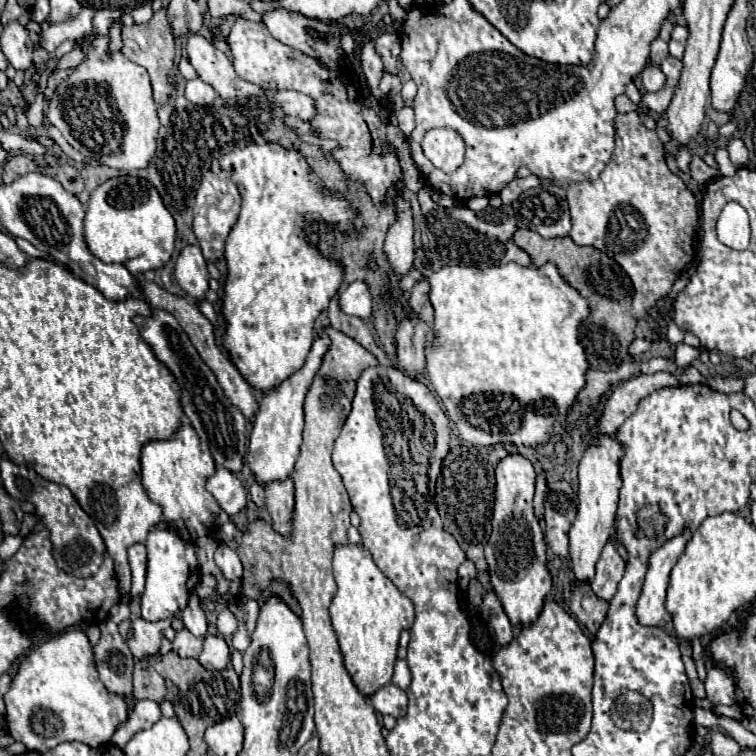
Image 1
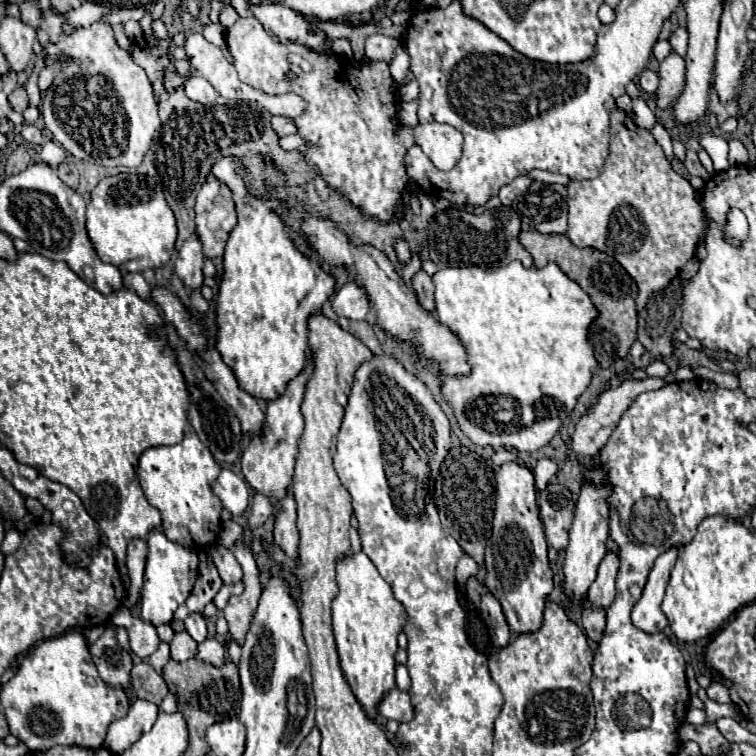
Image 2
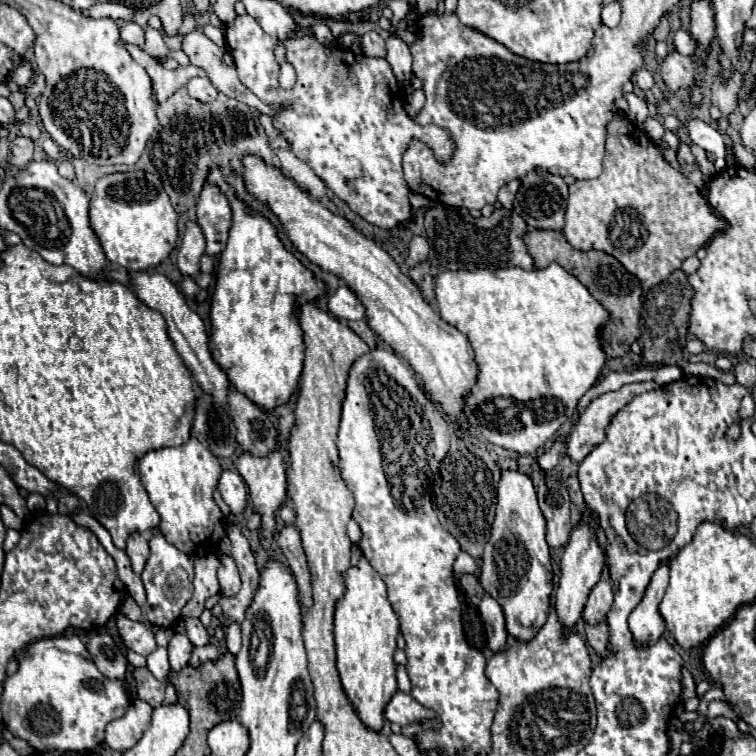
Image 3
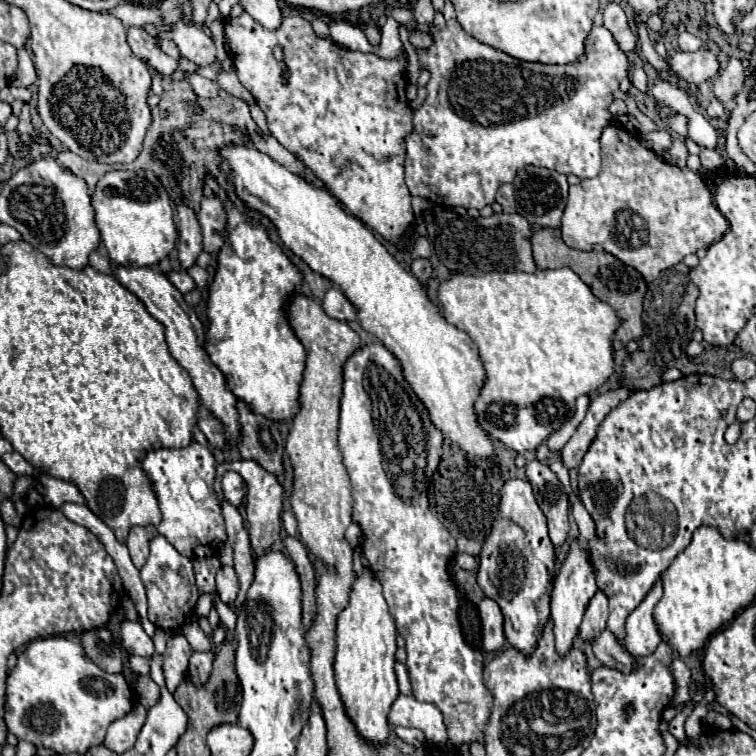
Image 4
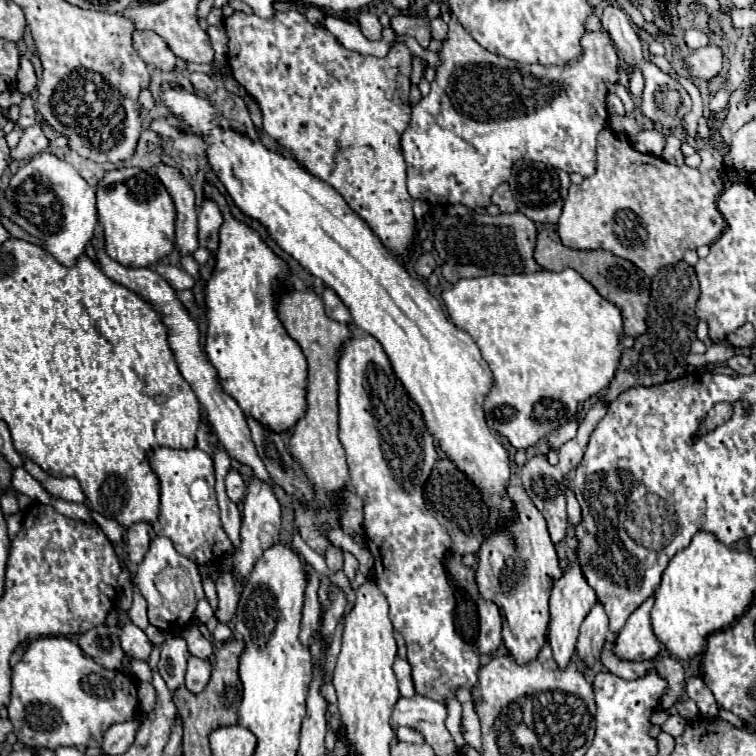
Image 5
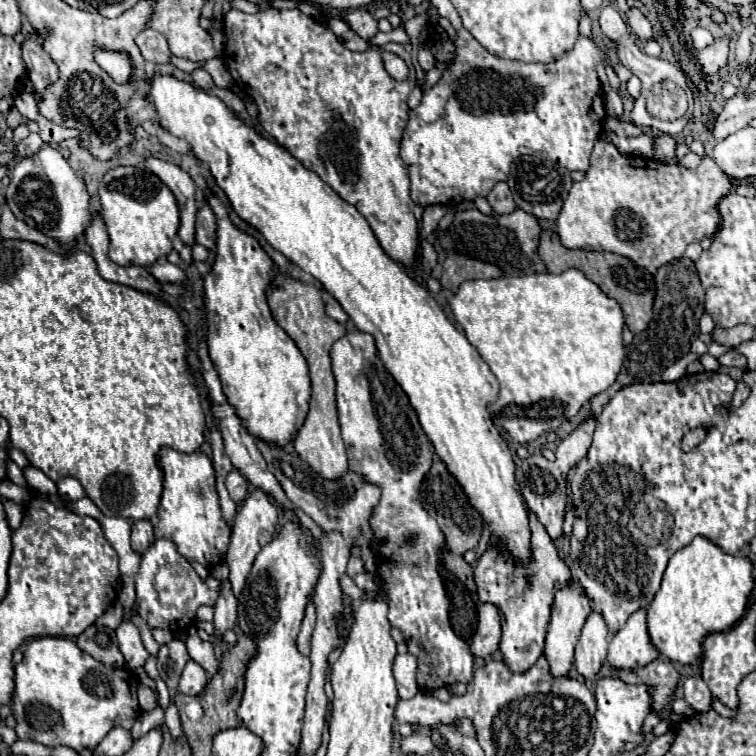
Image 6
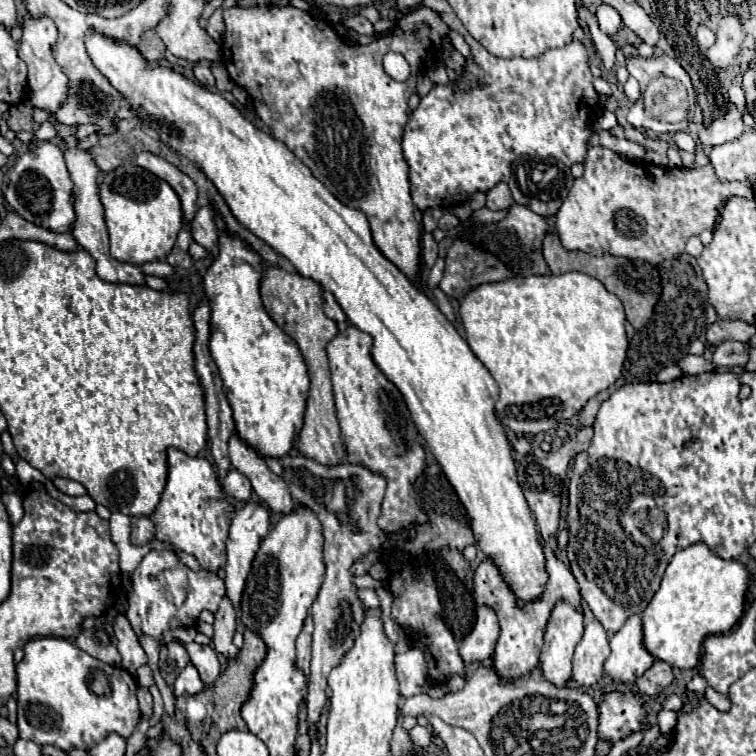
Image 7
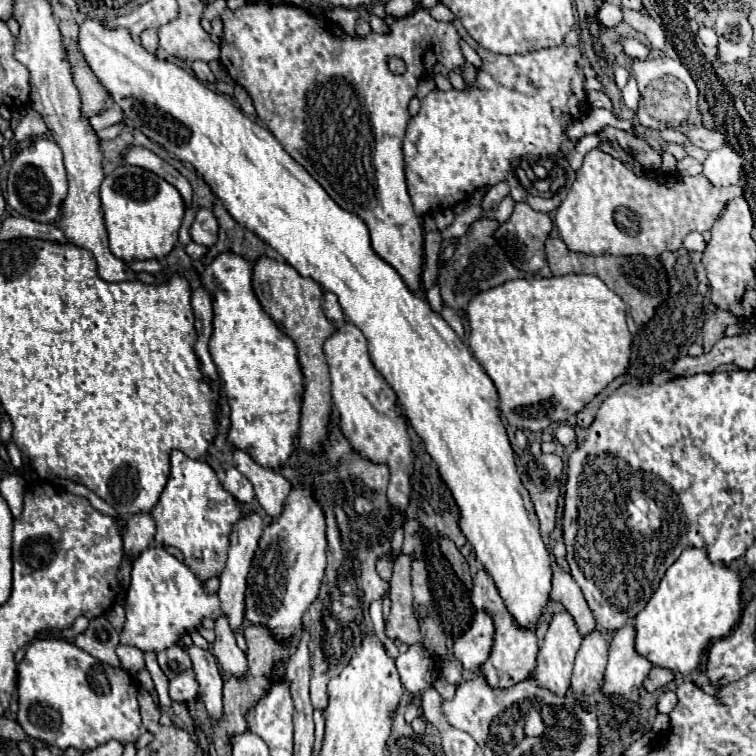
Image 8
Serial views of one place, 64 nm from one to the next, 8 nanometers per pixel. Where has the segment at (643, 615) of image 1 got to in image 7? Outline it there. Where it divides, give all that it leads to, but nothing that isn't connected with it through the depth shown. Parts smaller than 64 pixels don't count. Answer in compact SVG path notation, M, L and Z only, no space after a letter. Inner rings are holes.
M638 614L630 616L626 624L610 638L610 656L604 662L606 674L614 678L616 684L634 684L656 658L644 650L642 640L642 620Z

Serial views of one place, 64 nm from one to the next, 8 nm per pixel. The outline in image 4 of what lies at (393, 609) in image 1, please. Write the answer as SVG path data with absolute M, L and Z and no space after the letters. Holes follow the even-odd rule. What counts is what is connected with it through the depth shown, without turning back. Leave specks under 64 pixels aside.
M364 566L362 574L354 578L348 598L348 606L338 614L336 622L336 686L360 736L372 744L384 744L390 732L388 710L400 694L394 674L396 624L388 612L380 580L370 568Z

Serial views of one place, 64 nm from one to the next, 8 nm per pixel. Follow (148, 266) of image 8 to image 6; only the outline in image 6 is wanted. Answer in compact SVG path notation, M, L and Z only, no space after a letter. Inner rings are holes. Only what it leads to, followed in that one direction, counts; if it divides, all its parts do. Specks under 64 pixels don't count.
M166 262L166 264L154 264L150 266L150 272L160 280L160 282L170 282L170 284L184 284L186 274L182 268Z

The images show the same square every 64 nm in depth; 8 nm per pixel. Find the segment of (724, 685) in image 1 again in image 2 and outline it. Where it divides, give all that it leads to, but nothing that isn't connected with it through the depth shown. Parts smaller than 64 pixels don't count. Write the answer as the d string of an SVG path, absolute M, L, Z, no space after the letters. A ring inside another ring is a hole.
M712 678L710 686L706 688L706 694L710 700L716 700L716 702L732 702L730 700L730 694L728 694L728 688L718 680L718 678Z

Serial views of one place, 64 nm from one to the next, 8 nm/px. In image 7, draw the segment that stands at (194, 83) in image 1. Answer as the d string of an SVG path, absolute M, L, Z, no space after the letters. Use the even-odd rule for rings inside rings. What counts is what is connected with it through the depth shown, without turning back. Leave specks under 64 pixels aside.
M194 66L194 76L204 88L214 88L214 76L208 66Z

